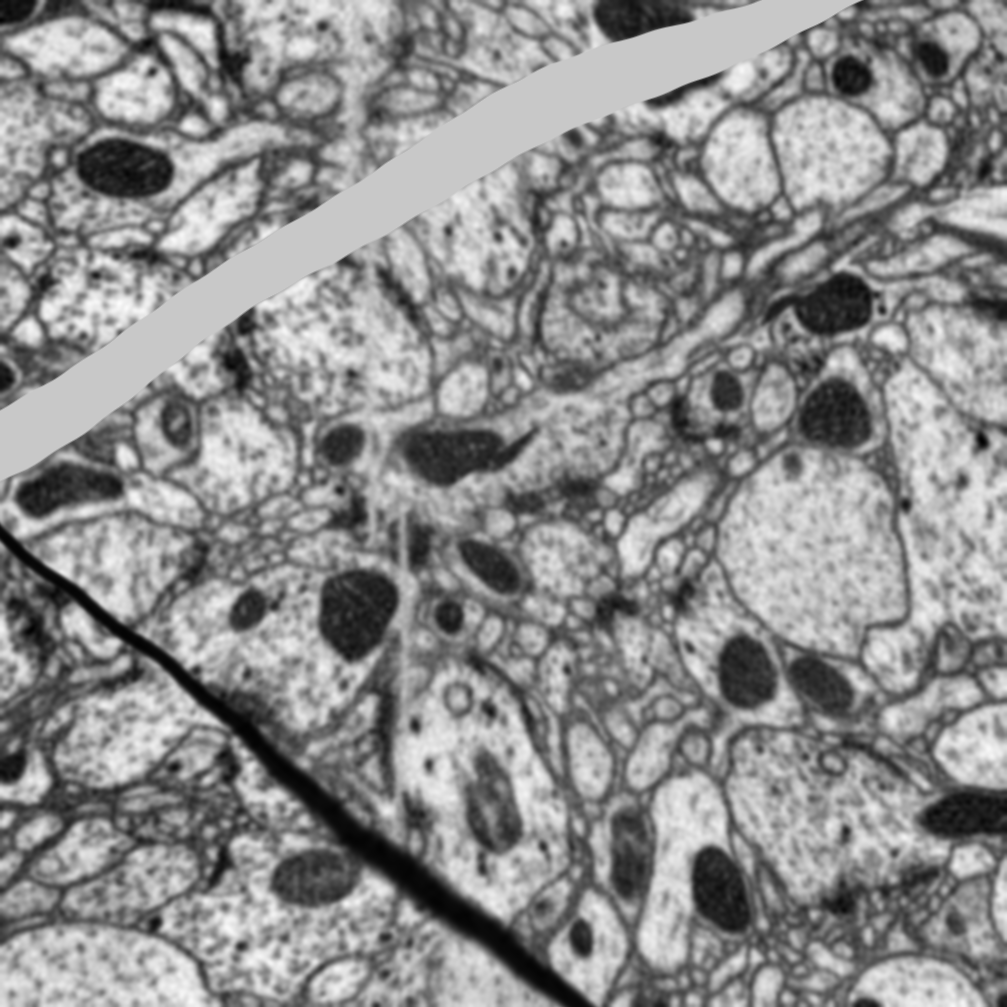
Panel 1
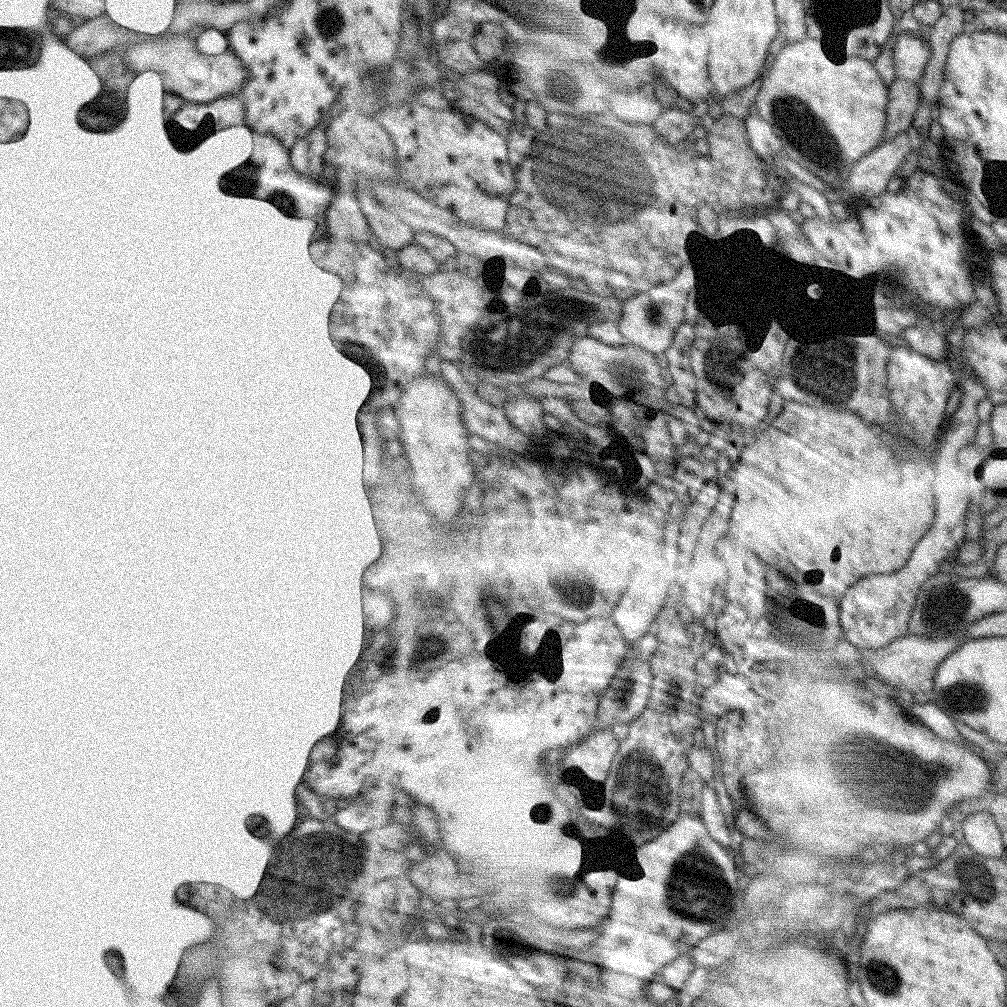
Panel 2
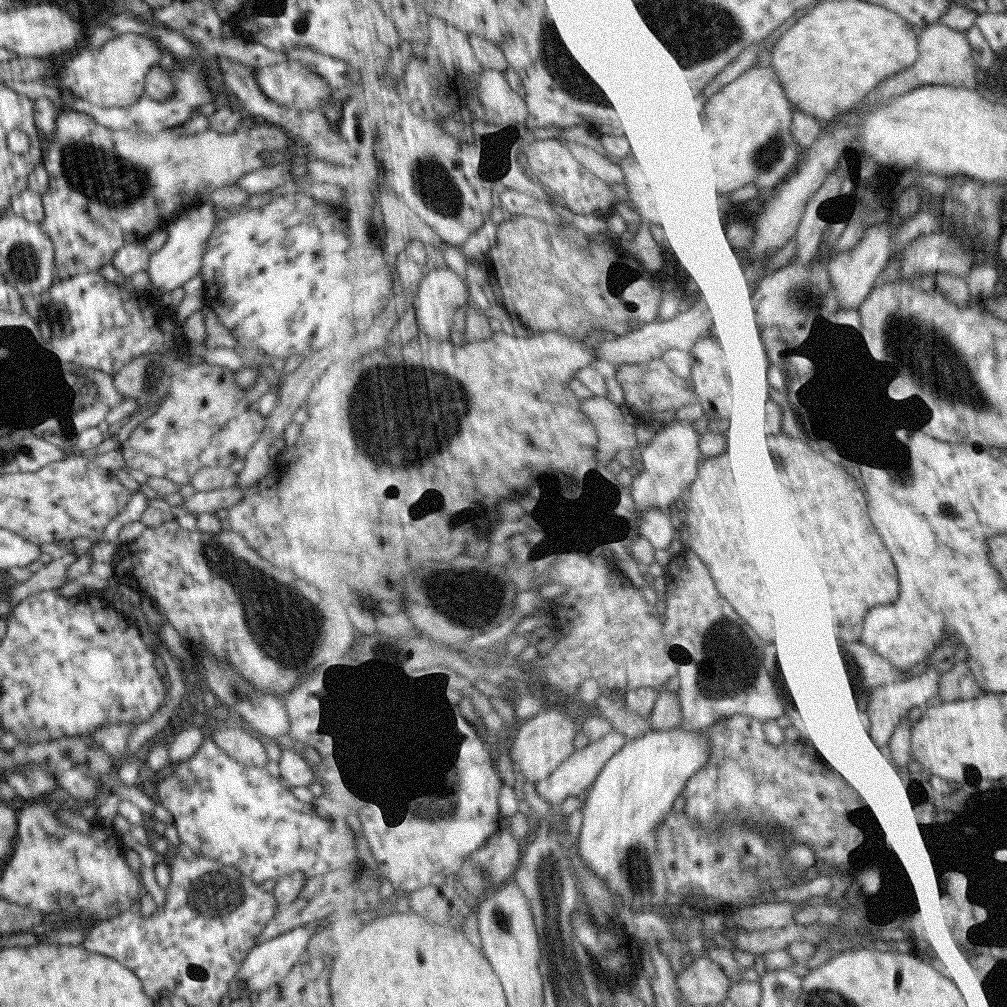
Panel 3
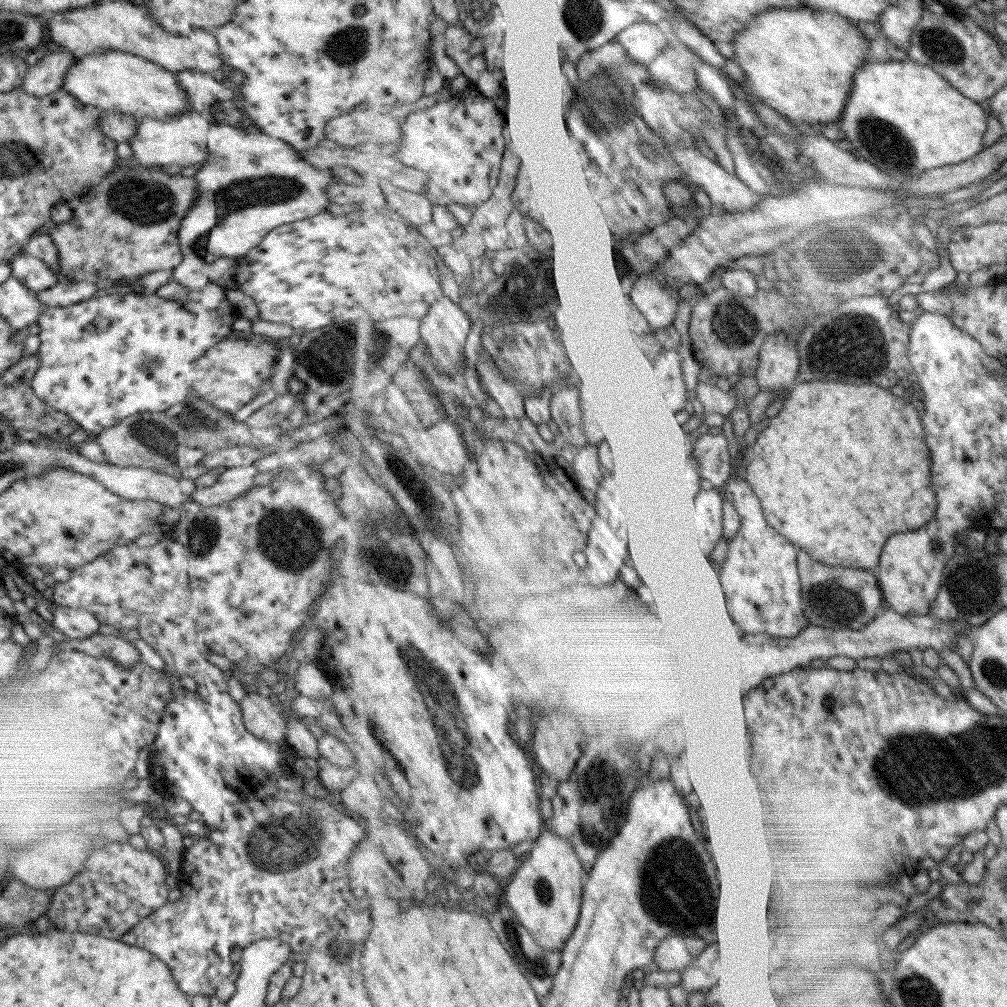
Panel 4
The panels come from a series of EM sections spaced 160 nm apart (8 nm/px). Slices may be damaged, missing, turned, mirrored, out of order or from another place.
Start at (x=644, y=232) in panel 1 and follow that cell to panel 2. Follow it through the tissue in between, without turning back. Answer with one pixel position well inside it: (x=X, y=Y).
(x=674, y=126)

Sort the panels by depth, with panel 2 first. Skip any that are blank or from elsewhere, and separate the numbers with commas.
2, 4, 1, 3

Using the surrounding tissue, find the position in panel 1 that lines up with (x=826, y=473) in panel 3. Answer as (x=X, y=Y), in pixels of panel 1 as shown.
(x=841, y=469)

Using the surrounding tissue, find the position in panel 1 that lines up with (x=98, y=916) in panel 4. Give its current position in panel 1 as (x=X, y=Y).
(x=109, y=906)

